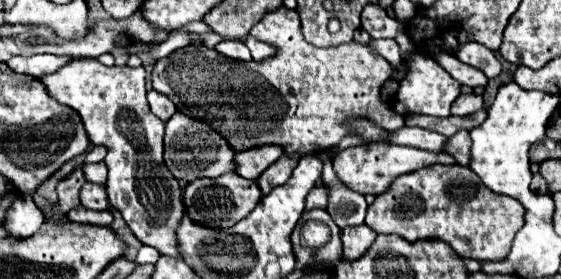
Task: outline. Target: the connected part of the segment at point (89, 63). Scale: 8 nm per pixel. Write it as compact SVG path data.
M93 58L71 60L53 74L41 76L47 94L63 106L73 108L85 126L87 138L95 146L105 146L109 168L107 198L121 212L135 238L159 250L159 254L179 258L175 228L183 218L183 190L163 164L163 122L149 112L145 98L145 70L129 66L105 68Z

